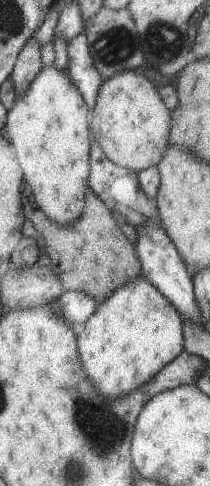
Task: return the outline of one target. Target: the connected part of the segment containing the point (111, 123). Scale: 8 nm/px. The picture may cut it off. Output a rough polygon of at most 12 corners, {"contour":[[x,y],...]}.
{"contour":[[134,70],[104,81],[90,131],[135,172],[157,166],[172,112]]}

